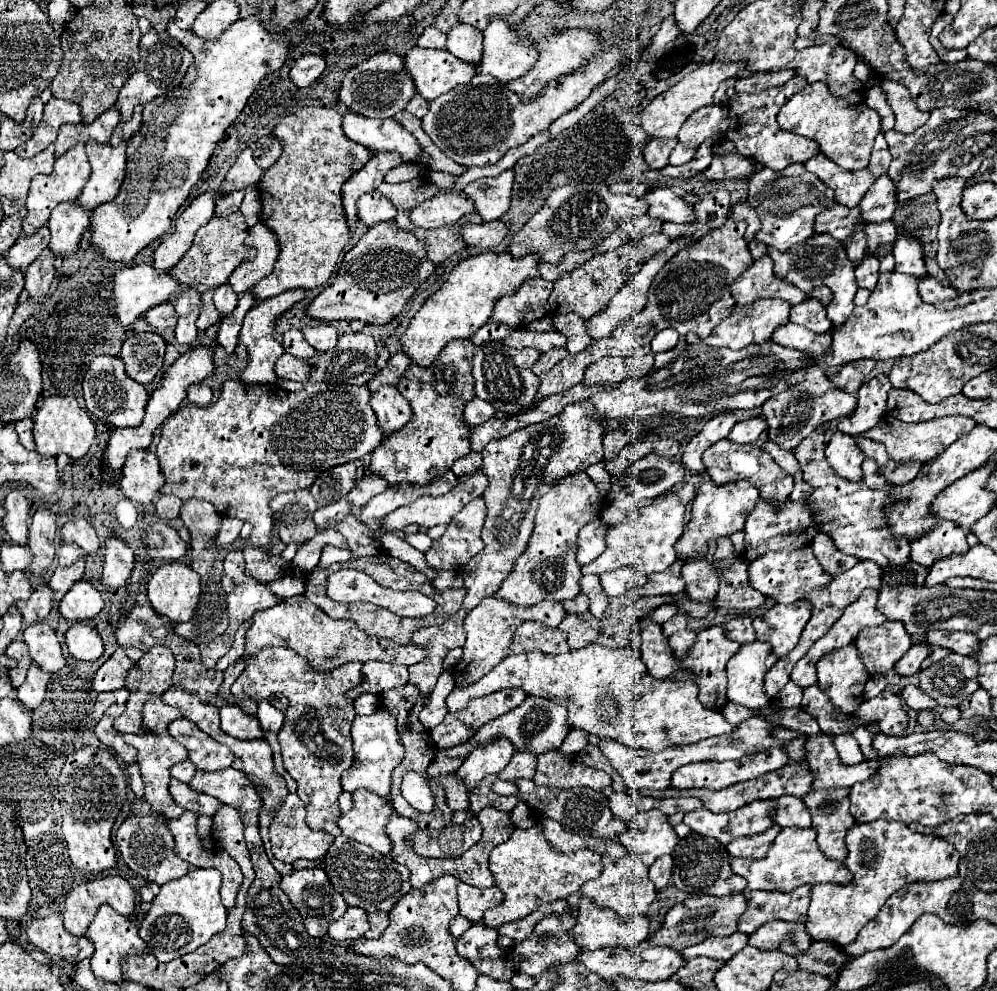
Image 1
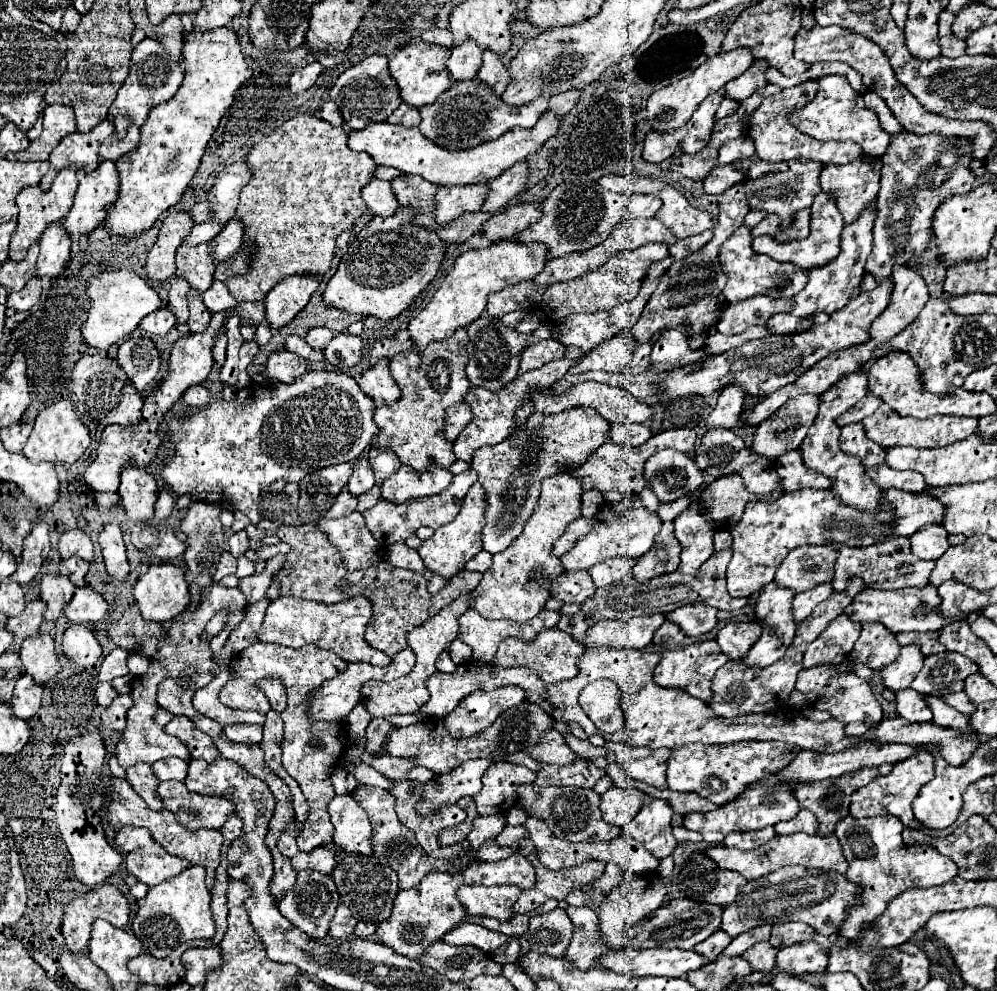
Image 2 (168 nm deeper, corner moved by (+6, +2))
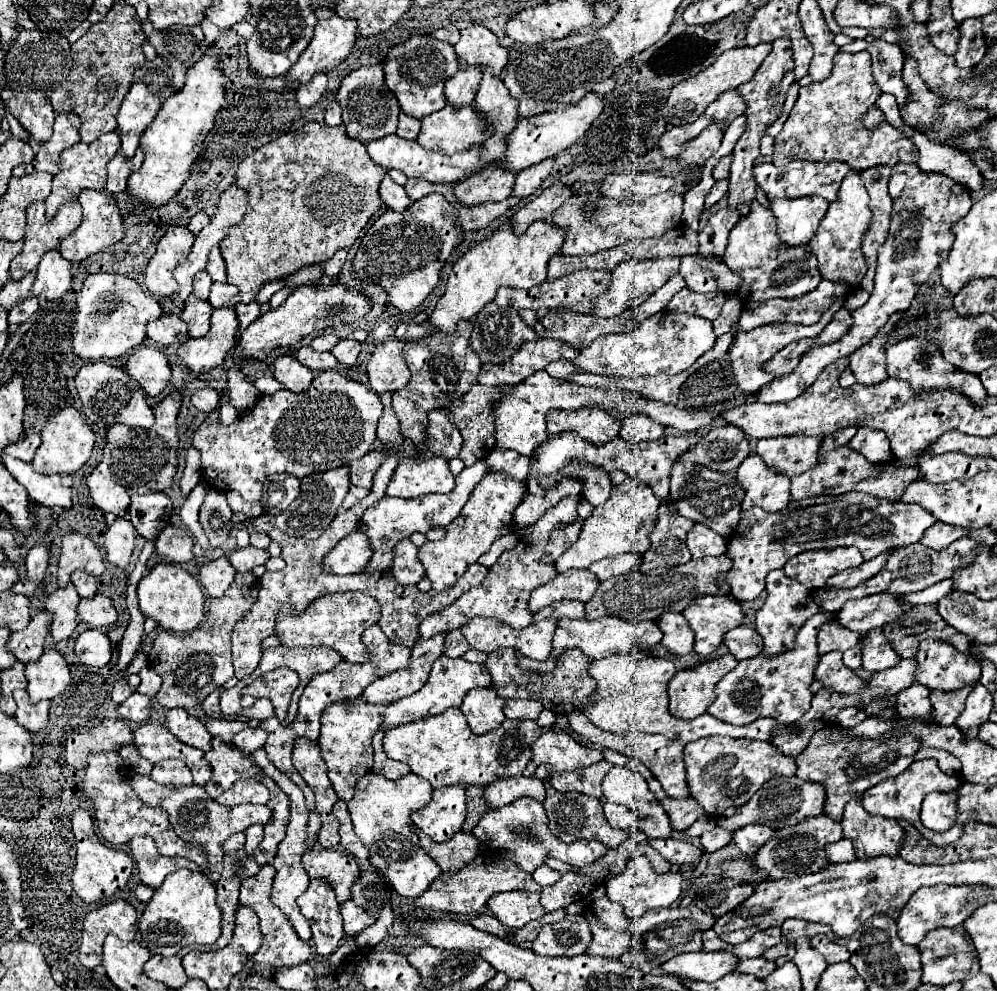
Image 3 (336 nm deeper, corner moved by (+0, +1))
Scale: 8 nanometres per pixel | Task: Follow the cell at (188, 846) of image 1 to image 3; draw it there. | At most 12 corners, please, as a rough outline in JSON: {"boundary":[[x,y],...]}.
{"boundary":[[118,751],[88,755],[84,797],[102,837],[148,835],[160,855],[208,871],[204,847],[180,839],[164,809],[142,805]]}

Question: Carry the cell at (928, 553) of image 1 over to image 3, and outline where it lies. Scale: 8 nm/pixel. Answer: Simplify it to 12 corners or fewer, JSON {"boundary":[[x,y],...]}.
{"boundary":[[936,521],[920,539],[934,551],[946,549],[970,531]]}

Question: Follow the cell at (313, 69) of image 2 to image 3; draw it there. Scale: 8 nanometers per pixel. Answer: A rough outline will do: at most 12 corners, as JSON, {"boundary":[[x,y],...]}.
{"boundary":[[316,73],[308,85],[296,91],[300,105],[312,107],[320,101],[326,75]]}

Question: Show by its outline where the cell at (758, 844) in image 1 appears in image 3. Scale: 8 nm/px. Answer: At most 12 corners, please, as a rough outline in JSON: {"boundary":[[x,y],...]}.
{"boundary":[[748,825],[734,833],[744,855],[754,855],[774,831],[766,825]]}

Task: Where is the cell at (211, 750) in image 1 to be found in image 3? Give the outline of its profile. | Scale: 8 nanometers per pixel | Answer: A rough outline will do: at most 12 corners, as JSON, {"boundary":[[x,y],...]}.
{"boundary":[[168,709],[164,727],[182,743],[210,749],[212,735],[186,709]]}

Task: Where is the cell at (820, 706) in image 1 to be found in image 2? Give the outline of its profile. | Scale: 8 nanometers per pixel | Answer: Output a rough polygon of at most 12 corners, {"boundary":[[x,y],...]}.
{"boundary":[[798,674],[796,690],[838,722],[874,728],[882,706],[856,674]]}

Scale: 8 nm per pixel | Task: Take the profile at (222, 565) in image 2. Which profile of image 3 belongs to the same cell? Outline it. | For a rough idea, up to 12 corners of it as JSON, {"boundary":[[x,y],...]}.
{"boundary":[[228,559],[200,567],[210,597],[222,597],[235,577]]}

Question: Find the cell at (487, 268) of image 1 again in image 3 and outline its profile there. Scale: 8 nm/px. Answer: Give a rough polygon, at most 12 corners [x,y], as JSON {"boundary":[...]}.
{"boundary":[[498,229],[452,267],[428,323],[452,333],[500,285],[546,281],[564,229]]}

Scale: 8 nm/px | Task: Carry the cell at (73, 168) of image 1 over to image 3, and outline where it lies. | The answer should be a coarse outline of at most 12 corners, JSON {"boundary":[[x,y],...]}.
{"boundary":[[44,203],[26,209],[24,249],[12,259],[12,281],[36,271],[46,251],[80,225],[82,207],[66,203],[46,221]]}

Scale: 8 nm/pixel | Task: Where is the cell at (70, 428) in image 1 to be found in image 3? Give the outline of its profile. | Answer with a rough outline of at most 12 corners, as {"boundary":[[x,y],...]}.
{"boundary":[[74,407],[42,429],[32,465],[72,475],[90,459],[94,431]]}

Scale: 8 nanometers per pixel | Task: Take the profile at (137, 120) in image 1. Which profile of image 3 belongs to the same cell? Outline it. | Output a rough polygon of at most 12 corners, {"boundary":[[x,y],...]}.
{"boundary":[[120,153],[108,163],[110,197],[126,195],[128,177],[140,169],[144,153],[132,159]]}

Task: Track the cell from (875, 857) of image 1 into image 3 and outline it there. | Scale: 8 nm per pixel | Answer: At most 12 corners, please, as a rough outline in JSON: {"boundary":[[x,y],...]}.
{"boundary":[[860,797],[840,823],[858,859],[898,855],[904,829]]}

